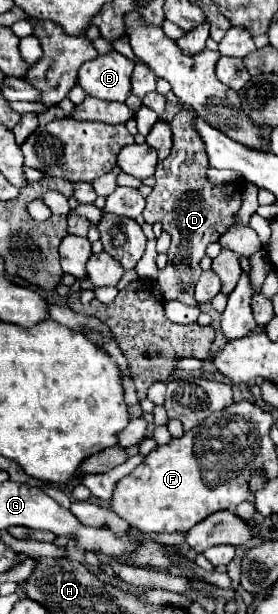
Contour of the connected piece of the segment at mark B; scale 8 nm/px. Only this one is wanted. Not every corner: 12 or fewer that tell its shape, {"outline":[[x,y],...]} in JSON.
{"outline":[[111,50],[79,68],[93,98],[125,102],[133,60]]}

